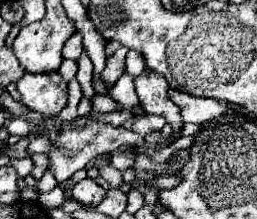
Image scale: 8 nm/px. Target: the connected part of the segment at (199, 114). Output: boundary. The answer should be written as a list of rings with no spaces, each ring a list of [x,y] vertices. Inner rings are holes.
[[[170,91],[168,97],[182,109],[182,119],[186,123],[210,123],[212,119],[226,115],[228,111],[228,105],[214,99],[196,99],[192,95],[182,95],[178,91]]]

